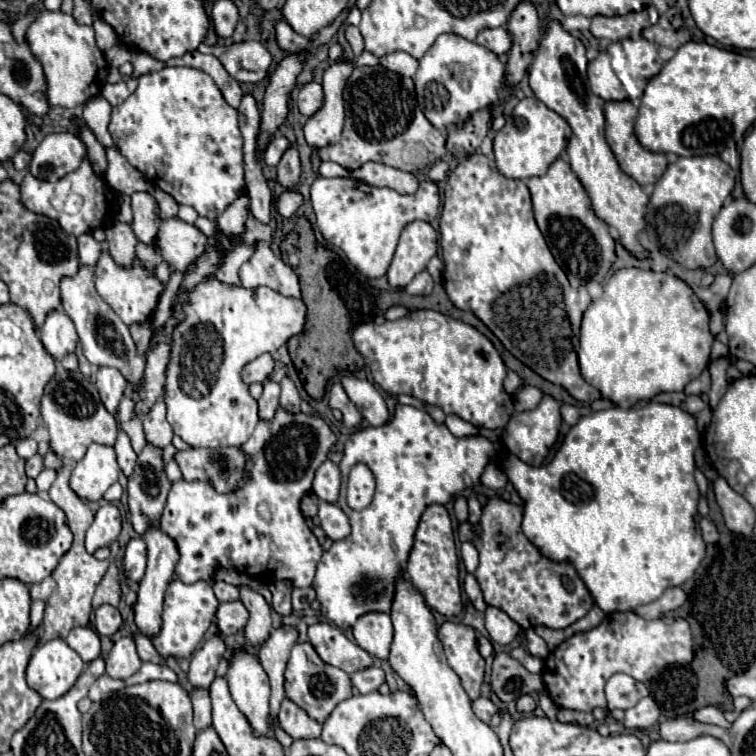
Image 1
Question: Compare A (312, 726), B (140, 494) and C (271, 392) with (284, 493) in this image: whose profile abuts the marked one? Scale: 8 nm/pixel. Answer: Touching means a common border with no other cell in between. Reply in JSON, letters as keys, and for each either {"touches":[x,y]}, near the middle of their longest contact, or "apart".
{"A":"apart","B":{"touches":[165,502]},"C":{"touches":[272,419]}}

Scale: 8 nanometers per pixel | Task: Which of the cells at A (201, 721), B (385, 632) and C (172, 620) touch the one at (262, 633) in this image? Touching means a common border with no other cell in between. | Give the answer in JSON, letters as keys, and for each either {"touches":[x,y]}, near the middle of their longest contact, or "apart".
{"A":"apart","B":"apart","C":"apart"}

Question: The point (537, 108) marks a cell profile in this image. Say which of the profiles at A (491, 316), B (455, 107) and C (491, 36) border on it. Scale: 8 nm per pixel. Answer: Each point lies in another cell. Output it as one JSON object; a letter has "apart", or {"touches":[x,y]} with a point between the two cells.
{"A":{"touches":[503,174]},"B":"apart","C":"apart"}

